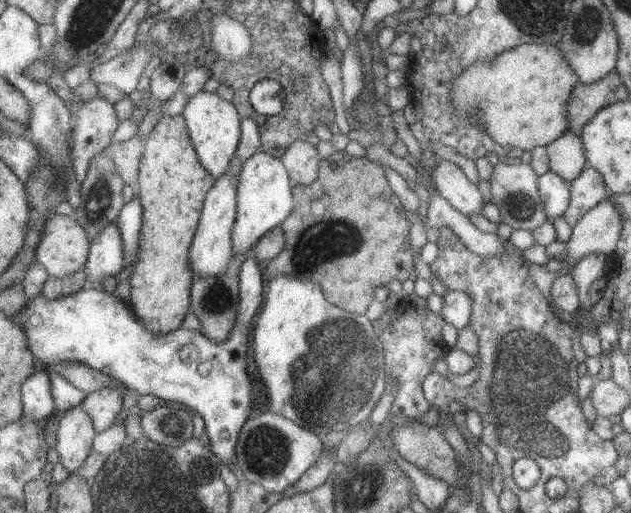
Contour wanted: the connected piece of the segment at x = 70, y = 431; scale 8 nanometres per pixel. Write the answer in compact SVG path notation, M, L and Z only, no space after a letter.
M83 404L74 407L68 414L60 418L56 449L60 454L60 462L69 473L76 473L86 464L89 454L94 451L94 436L96 436L96 433L94 421L91 415L84 410Z

